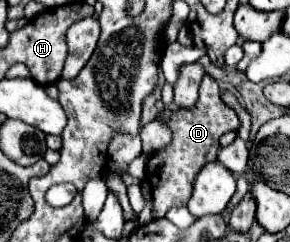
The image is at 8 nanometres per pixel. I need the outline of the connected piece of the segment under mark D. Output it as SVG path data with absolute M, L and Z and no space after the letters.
M205 74L203 82L201 82L201 94L199 94L197 108L175 110L167 124L173 132L173 142L167 148L163 148L161 154L149 156L149 164L147 164L147 182L151 184L151 190L153 190L155 218L163 218L167 214L167 210L173 206L187 204L197 172L207 162L217 158L219 138L229 130L237 130L239 118L229 106L225 106L221 102L219 86L217 86L215 78Z

